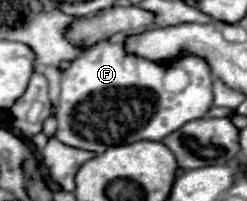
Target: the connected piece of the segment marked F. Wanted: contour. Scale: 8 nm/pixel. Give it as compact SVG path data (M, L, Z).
M100 41L98 45L82 51L68 65L68 69L62 71L62 93L60 103L54 111L54 117L58 121L56 137L66 145L104 153L112 145L130 145L136 141L162 141L166 135L180 129L184 123L204 117L212 107L212 71L208 63L196 55L182 55L176 59L176 63L188 71L190 85L184 91L170 93L162 87L166 67L156 61L148 61L128 53L124 49L124 43Z

